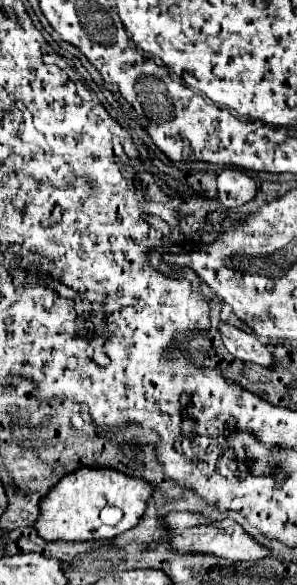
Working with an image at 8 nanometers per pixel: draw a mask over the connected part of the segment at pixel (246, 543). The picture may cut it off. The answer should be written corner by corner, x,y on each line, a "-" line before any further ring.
171,513
165,519
165,525
171,531
173,547
179,551
201,551
201,553
213,553
229,561
257,561
271,555
271,549
257,543
237,521
233,519
209,519
201,513

